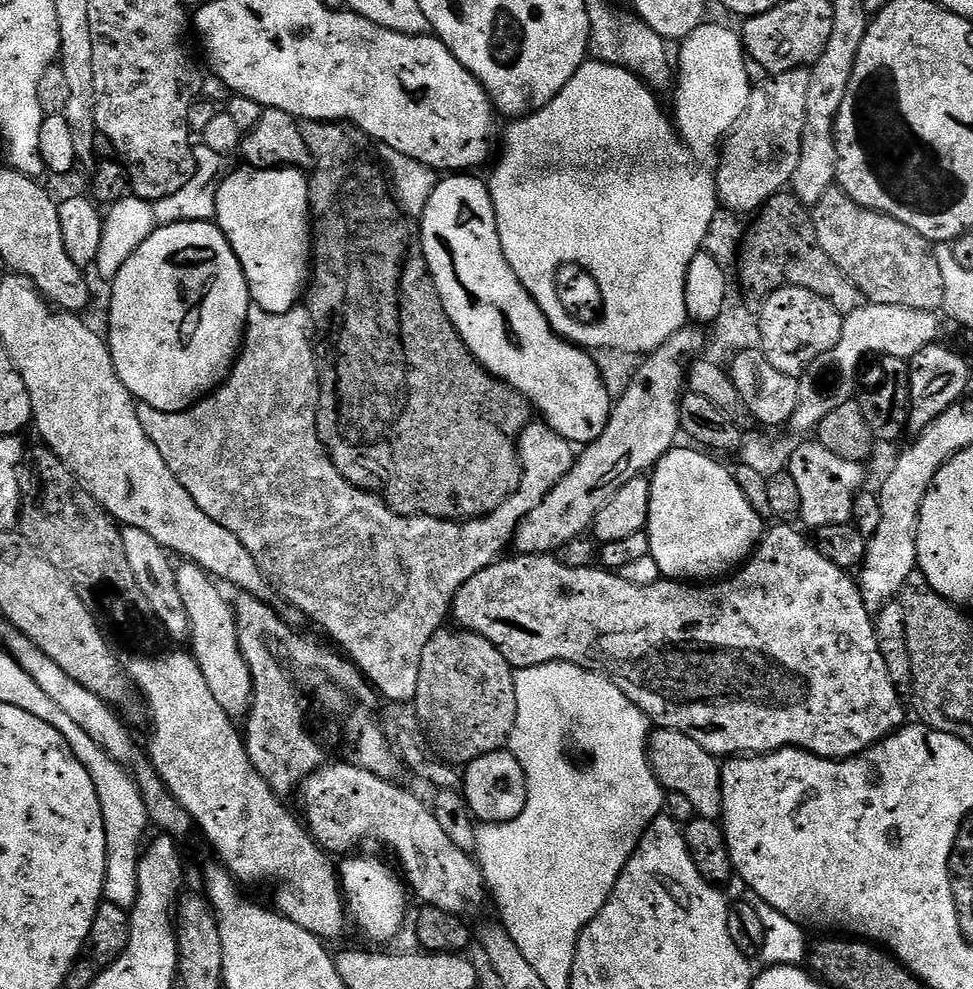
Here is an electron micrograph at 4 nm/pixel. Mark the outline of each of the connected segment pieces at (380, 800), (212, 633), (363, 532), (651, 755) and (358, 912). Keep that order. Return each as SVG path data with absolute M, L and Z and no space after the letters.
M331 762L325 763L323 766L318 767L314 771L309 773L309 775L307 777L305 777L305 779L303 781L301 781L301 783L300 783L300 786L298 789L298 797L300 796L300 808L302 811L304 811L304 816L302 815L303 823L306 825L308 831L312 833L312 837L315 838L317 844L319 844L320 847L323 848L324 851L329 854L337 854L336 852L344 852L344 851L345 851L344 853L347 853L349 850L352 850L352 849L347 850L347 848L352 848L355 846L355 844L362 843L363 840L377 840L378 843L385 844L385 846L388 847L389 850L392 851L394 855L396 855L397 861L395 860L395 863L398 865L399 871L402 873L403 879L406 881L407 887L410 889L411 895L413 897L415 897L415 899L417 896L417 898L421 900L419 902L421 905L431 906L433 908L441 908L442 910L446 910L447 912L455 912L457 914L467 913L467 911L466 911L467 908L478 907L479 904L483 902L484 896L485 896L485 900L486 900L486 885L484 883L484 875L482 874L482 870L480 869L479 864L476 863L475 859L473 859L473 857L471 855L469 855L469 853L463 852L462 849L459 849L458 846L454 846L454 843L450 842L450 836L448 834L446 834L445 830L442 830L441 823L438 822L438 818L435 816L433 809L431 807L429 807L428 804L427 804L427 806L424 805L423 802L420 801L419 798L416 797L414 793L407 792L406 789L399 788L399 786L396 784L398 784L398 783L393 782L392 780L384 780L382 777L379 777L378 774L372 773L370 770L368 770L366 768L361 768L360 765L356 762L351 762L351 764L331 764Z
M180 562L174 569L178 594L182 596L182 606L185 607L188 619L190 651L202 670L202 678L206 678L218 706L222 706L228 716L243 717L252 704L252 675L238 646L233 605L216 589L217 581L203 572L197 564Z
M304 306L291 308L289 312L268 312L264 308L249 307L248 322L244 326L244 339L240 351L219 387L201 395L191 406L182 408L178 412L163 412L149 404L137 403L136 417L138 422L142 422L142 430L146 430L150 442L158 446L158 454L166 458L166 466L174 470L174 478L178 478L178 482L186 486L186 494L190 494L190 498L198 502L202 514L210 514L214 522L226 526L226 530L230 530L230 534L235 534L238 542L242 542L242 546L250 550L254 562L258 562L258 566L264 571L264 577L271 582L273 589L279 595L281 592L302 615L309 616L326 635L332 636L331 643L363 672L365 681L369 685L373 684L385 696L385 701L412 702L418 689L418 670L422 650L426 649L431 636L445 627L447 620L444 619L449 619L452 599L456 597L460 587L478 570L495 564L505 555L504 547L507 544L509 547L513 543L520 520L526 518L526 514L530 514L530 510L534 510L534 506L538 506L546 498L546 494L550 494L550 490L554 490L554 486L562 482L562 478L566 478L566 474L574 466L578 452L572 441L556 432L547 422L539 422L540 424L529 422L520 435L520 465L524 473L518 490L514 490L514 494L510 494L510 498L506 498L502 506L498 506L486 516L478 516L471 520L439 520L433 516L402 516L398 512L393 512L379 496L366 492L363 488L354 487L334 466L327 450L324 449L324 444L320 441L320 435L316 429L320 380L316 376L314 340L310 335L312 327L308 309Z
M657 727L648 737L648 761L654 774L669 793L677 792L693 808L697 817L719 821L722 810L722 764L694 738L677 728Z
M351 856L338 864L340 886L351 923L353 920L372 940L394 939L404 924L410 901L410 892L401 873L391 863L388 865L376 856Z

